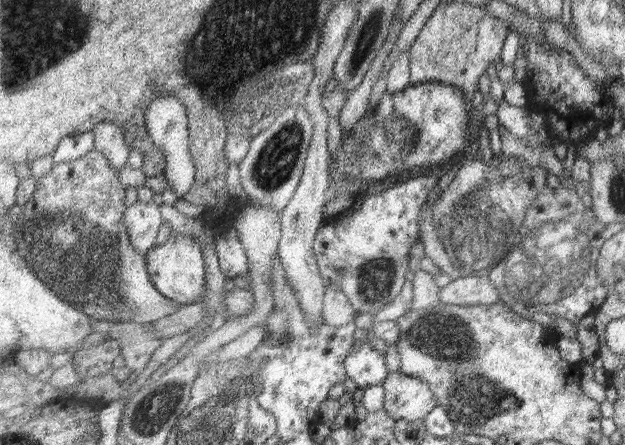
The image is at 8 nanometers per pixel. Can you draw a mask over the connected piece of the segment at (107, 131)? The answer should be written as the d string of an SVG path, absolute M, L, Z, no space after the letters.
M102 122L92 131L96 150L102 151L114 168L121 170L126 167L131 145L125 139L122 128L114 122Z

